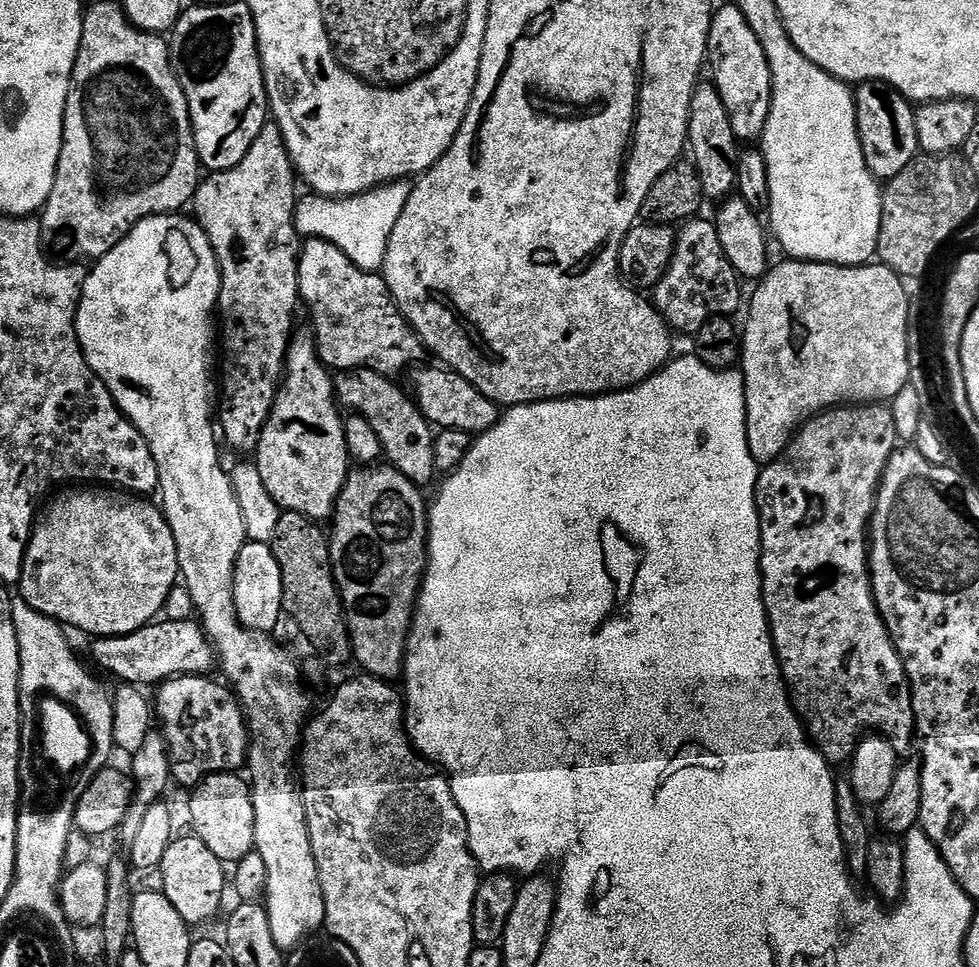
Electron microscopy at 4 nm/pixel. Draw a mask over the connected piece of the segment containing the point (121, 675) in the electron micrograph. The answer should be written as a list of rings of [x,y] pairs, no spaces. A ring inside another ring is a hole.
[[[161,619],[125,636],[97,636],[91,643],[90,654],[93,662],[98,667],[105,668],[110,675],[117,676],[117,681],[133,686],[145,686],[144,684],[159,686],[165,680],[172,680],[175,676],[208,676],[211,668],[215,669],[218,664],[218,657],[211,641],[195,619],[182,622]]]

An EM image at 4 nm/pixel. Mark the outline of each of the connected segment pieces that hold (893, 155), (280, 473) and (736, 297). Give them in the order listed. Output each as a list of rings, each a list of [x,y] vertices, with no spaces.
[[[877,80],[855,85],[854,95],[858,138],[862,142],[862,154],[870,174],[880,182],[898,178],[898,174],[902,174],[902,170],[906,170],[906,166],[910,166],[920,152],[918,130],[914,130],[916,108],[913,101]]]
[[[311,323],[297,327],[288,343],[288,356],[284,359],[284,375],[280,377],[280,388],[276,391],[274,406],[266,418],[259,442],[256,443],[254,463],[262,476],[262,483],[270,498],[283,511],[297,512],[317,522],[328,522],[336,511],[336,499],[350,471],[350,457],[346,446],[344,420],[336,399],[334,376],[325,368],[316,353],[316,334]]]
[[[687,219],[679,225],[672,261],[662,274],[662,278],[654,286],[656,311],[668,323],[669,329],[676,334],[679,334],[679,332],[694,334],[710,318],[715,316],[732,318],[737,315],[735,312],[740,308],[741,277],[736,275],[734,266],[730,266],[726,253],[722,250],[722,242],[718,242],[718,230],[715,223],[711,219],[700,219]]]

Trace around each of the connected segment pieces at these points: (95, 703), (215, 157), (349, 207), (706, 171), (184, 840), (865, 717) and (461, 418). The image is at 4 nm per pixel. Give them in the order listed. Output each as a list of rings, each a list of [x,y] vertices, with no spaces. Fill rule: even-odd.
[[[19,598],[12,600],[12,621],[14,622],[14,630],[16,631],[16,637],[18,638],[18,654],[20,655],[20,696],[26,696],[26,702],[28,702],[28,698],[32,698],[32,692],[36,692],[36,688],[56,688],[56,695],[60,692],[76,692],[76,688],[86,690],[86,694],[90,694],[90,710],[88,710],[90,714],[88,714],[88,716],[90,716],[90,722],[92,722],[91,726],[87,728],[89,738],[92,742],[92,753],[88,759],[87,767],[89,769],[92,768],[91,771],[93,773],[101,772],[102,769],[109,767],[111,760],[108,759],[111,758],[112,752],[114,753],[114,745],[112,742],[112,735],[114,734],[114,706],[112,705],[112,696],[110,695],[110,692],[107,692],[107,690],[104,689],[103,686],[100,685],[99,682],[96,681],[82,665],[80,665],[79,658],[72,653],[72,648],[68,645],[67,638],[64,637],[65,629],[61,627],[61,625],[57,624],[56,621],[51,620],[46,614],[42,614],[38,610],[34,610],[28,605],[28,603],[26,603],[25,600]]]
[[[247,2],[185,7],[168,40],[172,69],[186,94],[196,153],[209,173],[225,172],[250,150],[270,120],[256,23]]]
[[[407,179],[379,184],[377,188],[371,188],[369,192],[363,192],[357,196],[337,198],[315,194],[301,195],[296,202],[294,217],[296,232],[301,238],[330,242],[334,246],[338,246],[338,250],[342,250],[342,254],[346,254],[346,258],[350,258],[350,262],[354,262],[354,266],[358,266],[364,272],[379,273],[384,267],[386,250],[390,246],[390,234],[394,234],[394,226],[398,226],[398,218],[402,218],[402,210],[406,210],[406,202],[410,202],[412,186],[413,181]]]
[[[711,82],[697,84],[694,98],[690,98],[686,148],[701,180],[704,195],[709,201],[720,202],[736,192],[738,141],[734,128],[730,126],[730,114],[726,114],[726,106],[722,106],[722,98],[718,94],[716,85]]]
[[[187,834],[173,839],[172,845],[166,850],[158,869],[160,875],[159,887],[174,910],[182,914],[182,918],[189,926],[204,924],[212,920],[220,912],[220,903],[224,900],[224,861],[214,858],[214,853],[206,847],[194,834]]]
[[[841,406],[835,410],[821,412],[812,417],[792,438],[791,444],[779,458],[771,464],[763,465],[756,483],[756,505],[760,511],[760,587],[764,598],[764,609],[772,634],[772,646],[776,650],[776,659],[780,662],[780,675],[788,685],[788,695],[792,697],[792,706],[800,717],[811,741],[819,748],[825,760],[833,766],[847,761],[858,741],[875,730],[887,739],[900,758],[907,757],[913,751],[916,735],[916,719],[912,705],[912,687],[908,684],[908,675],[902,658],[890,638],[884,619],[872,596],[872,575],[868,573],[868,546],[870,543],[870,525],[872,511],[876,508],[876,493],[880,490],[880,480],[888,465],[888,460],[898,447],[898,437],[894,430],[894,418],[888,406]]]
[[[416,366],[407,373],[410,395],[416,401],[416,405],[420,408],[420,413],[425,416],[428,423],[437,429],[448,429],[450,431],[468,432],[473,438],[481,436],[486,430],[490,430],[500,420],[502,415],[501,405],[494,403],[490,398],[486,398],[486,394],[482,394],[482,390],[478,390],[466,378],[462,378],[451,368],[447,366],[435,366],[436,368],[420,368],[424,366]]]

